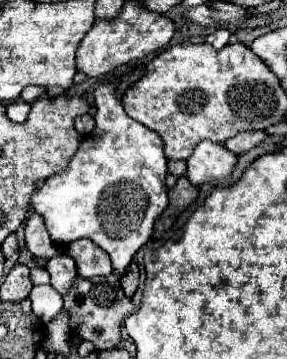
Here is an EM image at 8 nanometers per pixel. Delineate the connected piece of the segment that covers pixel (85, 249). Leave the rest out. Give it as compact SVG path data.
M86 239L72 241L68 245L68 255L74 257L78 273L84 279L92 279L92 277L98 277L98 275L110 275L112 273L108 253L104 253L92 241L86 241Z

